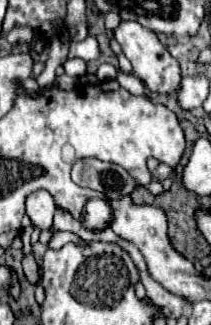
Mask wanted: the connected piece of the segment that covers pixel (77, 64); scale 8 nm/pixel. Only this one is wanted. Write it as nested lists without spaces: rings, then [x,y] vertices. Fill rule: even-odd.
[[[79,58],[68,59],[63,64],[64,71],[72,77],[81,77],[87,74],[87,64]]]

